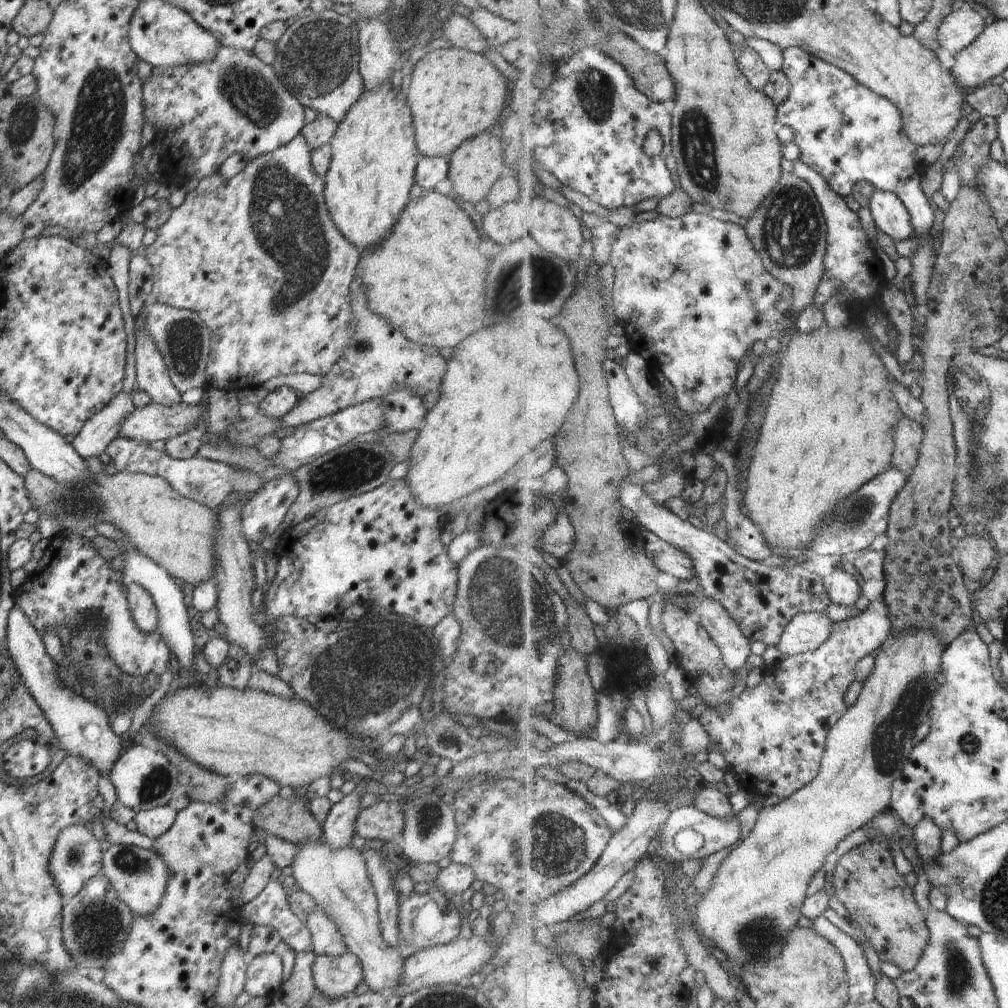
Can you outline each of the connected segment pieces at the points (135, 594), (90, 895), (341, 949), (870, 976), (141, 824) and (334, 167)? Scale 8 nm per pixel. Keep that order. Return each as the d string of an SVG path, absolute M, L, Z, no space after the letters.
M134 581L127 583L125 587L129 611L139 629L145 633L158 630L159 612L153 601L153 596Z
M92 877L74 898L63 897L61 933L68 954L85 971L103 968L110 955L124 944L134 912L120 900L106 877Z
M317 907L311 911L305 923L311 932L313 952L316 955L339 957L349 952L334 921L322 909Z
M826 916L813 920L814 928L836 945L844 957L849 981L851 998L854 1003L869 1003L877 1000L877 976L871 967L863 944L832 924Z
M169 804L135 813L137 832L151 839L158 838L170 830L175 823L176 815L177 811Z
M399 77L396 79L386 80L384 83L373 86L371 89L363 89L356 102L352 103L344 118L337 124L336 130L330 139L329 145L331 146L331 159L330 164L325 174L324 183L324 196L327 206L327 211L330 213L336 228L360 251L368 247L378 244L383 238L386 238L391 233L394 223L400 216L404 207L410 201L410 188L415 184L415 168L417 165L417 155L420 153L416 146L415 130L413 127L413 118L411 115L410 107L406 101L406 93L402 91L405 87L404 81Z

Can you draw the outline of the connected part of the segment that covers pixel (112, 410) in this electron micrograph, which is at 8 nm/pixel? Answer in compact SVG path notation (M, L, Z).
M120 391L108 404L89 418L71 445L83 458L100 456L106 447L119 436L121 424L136 408L130 394Z

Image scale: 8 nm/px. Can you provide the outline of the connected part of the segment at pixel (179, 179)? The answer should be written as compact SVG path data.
M220 45L212 60L203 63L184 63L175 67L152 67L150 76L143 82L142 104L145 122L151 122L155 130L152 144L165 145L165 179L170 190L189 180L219 173L220 166L232 154L241 154L245 161L268 154L288 144L301 134L306 124L305 107L292 96L280 82L271 65L264 64L253 52Z

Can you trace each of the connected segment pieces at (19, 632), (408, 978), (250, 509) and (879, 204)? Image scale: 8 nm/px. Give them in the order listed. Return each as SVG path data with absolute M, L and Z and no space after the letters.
M15 605L10 609L7 622L7 638L6 648L11 656L11 660L15 668L23 677L24 684L28 686L30 694L34 696L34 700L38 702L38 706L44 710L44 718L50 722L56 738L58 738L59 748L64 748L67 754L71 757L80 757L91 764L100 774L101 772L108 772L114 766L114 763L120 756L121 737L116 735L111 729L111 718L96 704L96 702L89 701L82 695L75 693L68 686L64 686L57 669L57 664L46 653L44 641L42 641L41 634L32 626L28 617L23 613L23 610Z
M478 935L470 938L458 938L451 943L420 949L405 959L399 978L400 985L396 985L393 989L382 989L380 993L385 997L404 996L424 987L464 984L473 974L484 973L486 962L492 956L496 956L492 950L492 940L483 936L478 938Z
M290 474L283 475L249 496L242 513L242 534L257 547L266 534L282 524L288 508L299 496L299 484Z
M878 190L872 197L870 208L878 229L890 235L895 243L916 236L911 211L900 195Z

